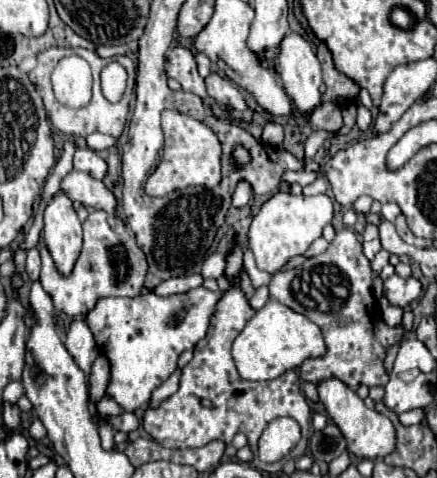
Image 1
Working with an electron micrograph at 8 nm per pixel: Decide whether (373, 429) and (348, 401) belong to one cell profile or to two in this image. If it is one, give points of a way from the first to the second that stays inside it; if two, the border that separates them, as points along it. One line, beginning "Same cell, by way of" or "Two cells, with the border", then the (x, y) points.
Same cell, by way of (360, 417)

